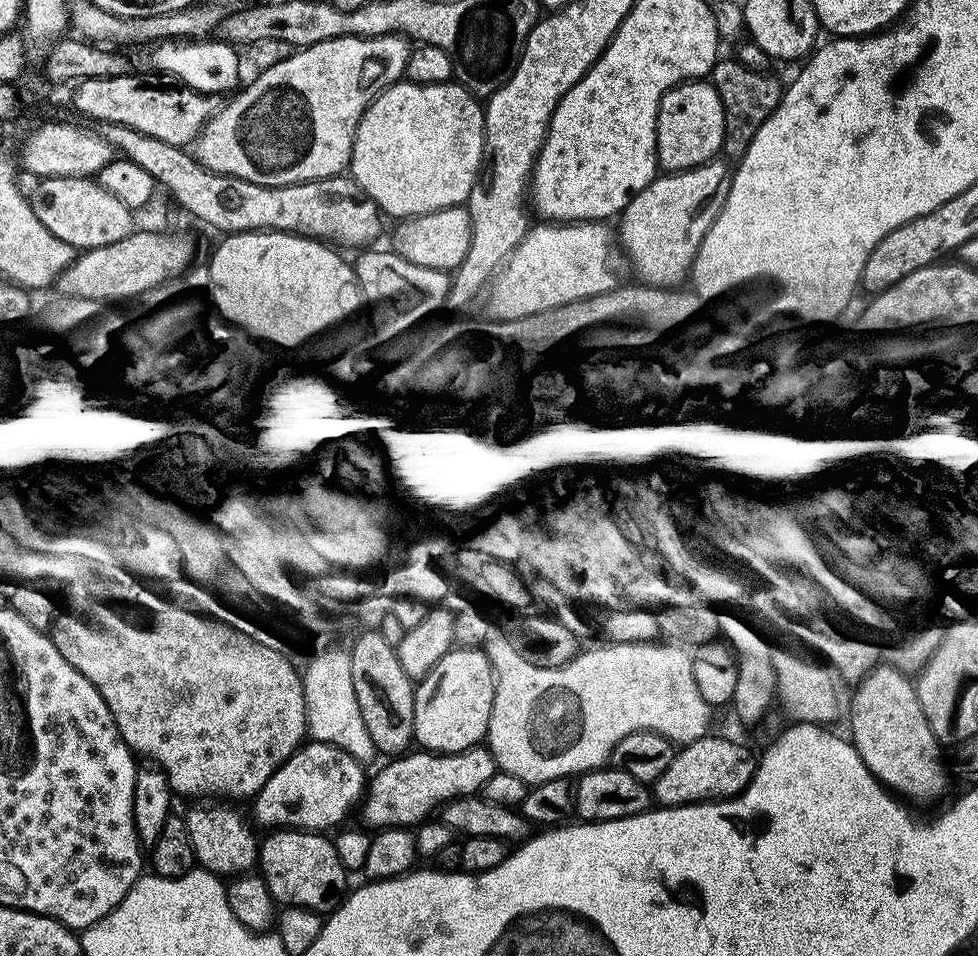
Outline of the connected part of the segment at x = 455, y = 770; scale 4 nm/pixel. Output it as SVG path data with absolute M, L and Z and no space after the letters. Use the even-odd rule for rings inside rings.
M487 746L466 748L463 752L447 754L412 750L399 758L389 759L387 763L385 768L377 770L373 780L371 777L366 788L366 799L362 804L365 820L363 823L372 830L419 826L431 817L428 815L432 811L433 815L449 800L483 793L486 782L490 782L490 778L494 778L498 770L492 750Z

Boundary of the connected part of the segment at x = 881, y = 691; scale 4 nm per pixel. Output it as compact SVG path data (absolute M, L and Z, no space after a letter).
M884 662L873 668L855 685L855 688L856 693L852 696L850 742L858 750L864 765L889 790L895 790L897 793L905 792L916 800L938 795L944 788L944 768L936 757L938 741L926 722L926 714L922 714L922 706L916 697L913 681L905 673L893 668L891 663Z

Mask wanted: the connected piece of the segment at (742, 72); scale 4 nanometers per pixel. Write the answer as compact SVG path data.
M736 58L717 59L710 73L710 83L718 90L718 98L722 98L724 111L724 146L725 157L739 158L746 154L750 142L754 142L754 134L762 127L762 122L770 118L770 114L780 104L782 84L779 84L767 71L748 69Z

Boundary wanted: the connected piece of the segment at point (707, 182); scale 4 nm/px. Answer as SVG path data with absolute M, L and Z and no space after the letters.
M717 158L685 172L657 175L619 213L618 243L643 283L677 287L689 277L698 246L718 218L732 185L730 168L723 162Z

